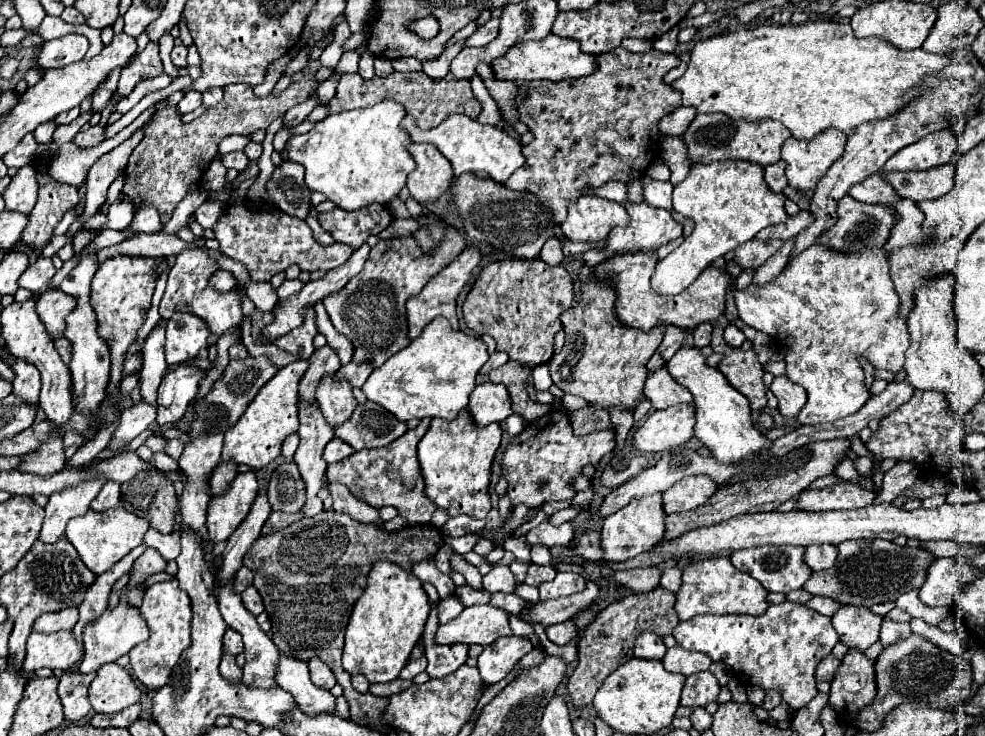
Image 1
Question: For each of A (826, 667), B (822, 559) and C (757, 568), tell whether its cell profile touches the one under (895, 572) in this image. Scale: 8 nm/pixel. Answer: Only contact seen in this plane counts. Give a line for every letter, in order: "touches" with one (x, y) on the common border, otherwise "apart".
A: apart
B: touches (832, 564)
C: touches (808, 578)

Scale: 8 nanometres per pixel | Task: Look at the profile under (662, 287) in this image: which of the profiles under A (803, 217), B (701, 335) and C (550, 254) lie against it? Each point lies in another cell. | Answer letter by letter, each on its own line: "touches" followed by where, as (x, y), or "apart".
A: touches (782, 222)
B: apart
C: apart

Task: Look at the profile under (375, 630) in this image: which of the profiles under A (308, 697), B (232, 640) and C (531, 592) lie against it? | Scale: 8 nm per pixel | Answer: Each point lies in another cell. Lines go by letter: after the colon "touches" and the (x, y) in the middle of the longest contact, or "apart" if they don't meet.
A: apart
B: apart
C: apart

